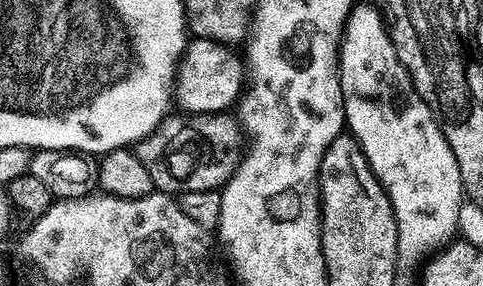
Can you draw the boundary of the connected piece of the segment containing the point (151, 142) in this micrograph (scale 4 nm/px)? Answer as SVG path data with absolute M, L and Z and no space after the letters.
M229 112L174 116L167 116L154 132L136 146L140 163L144 163L148 175L152 175L155 190L171 195L188 191L221 190L244 158L241 120Z

